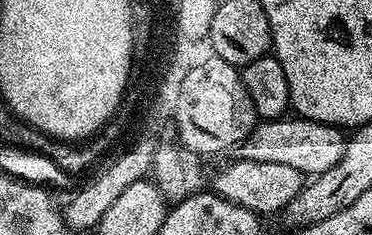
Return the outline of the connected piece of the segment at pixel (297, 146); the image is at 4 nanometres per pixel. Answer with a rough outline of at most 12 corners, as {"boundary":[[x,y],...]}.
{"boundary":[[260,120],[237,153],[318,175],[341,163],[340,126]]}

